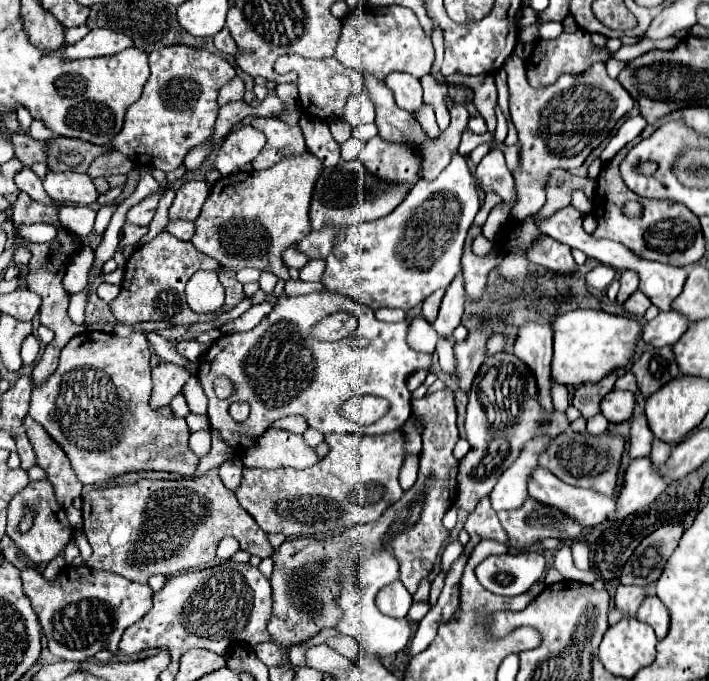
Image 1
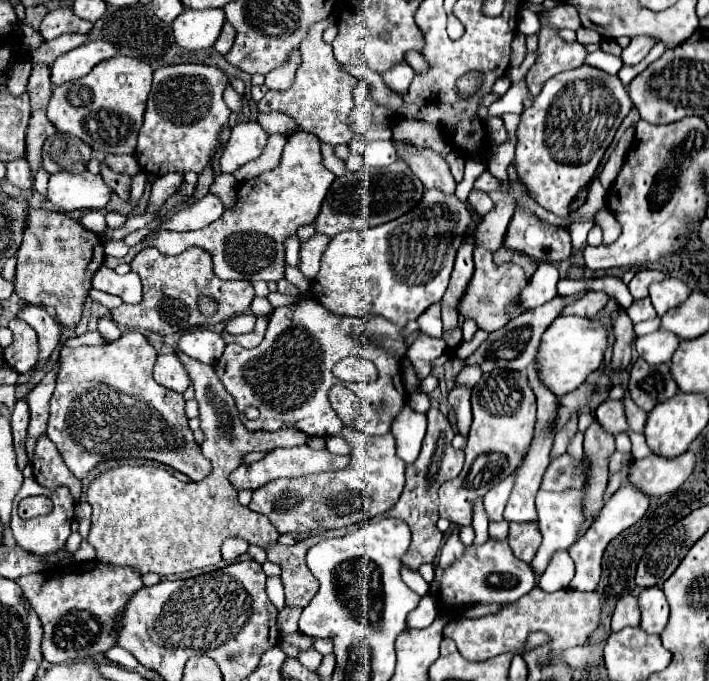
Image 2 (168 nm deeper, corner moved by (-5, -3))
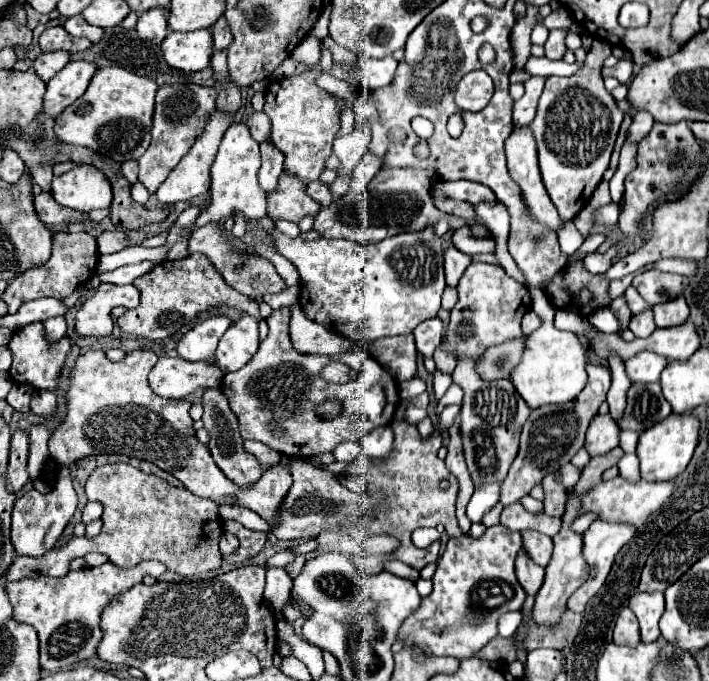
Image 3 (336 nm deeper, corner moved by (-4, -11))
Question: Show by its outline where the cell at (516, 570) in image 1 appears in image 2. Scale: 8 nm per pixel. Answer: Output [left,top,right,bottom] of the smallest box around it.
[441,539,537,611]

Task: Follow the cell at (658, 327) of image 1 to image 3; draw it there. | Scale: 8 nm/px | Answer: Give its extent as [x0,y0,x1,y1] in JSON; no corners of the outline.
[626,351,668,383]

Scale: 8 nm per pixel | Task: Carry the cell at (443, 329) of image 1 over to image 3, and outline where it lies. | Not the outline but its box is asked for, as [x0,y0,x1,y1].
[444,247,470,287]

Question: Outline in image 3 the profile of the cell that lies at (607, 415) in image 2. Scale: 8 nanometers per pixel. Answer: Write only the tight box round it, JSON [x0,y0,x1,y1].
[584,415,620,457]

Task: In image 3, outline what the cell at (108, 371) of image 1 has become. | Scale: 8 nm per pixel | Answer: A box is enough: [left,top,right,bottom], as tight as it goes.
[50,351,292,525]

